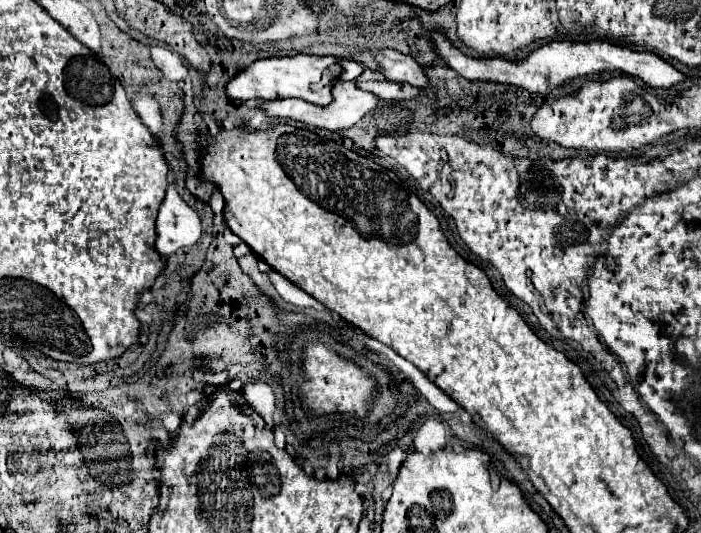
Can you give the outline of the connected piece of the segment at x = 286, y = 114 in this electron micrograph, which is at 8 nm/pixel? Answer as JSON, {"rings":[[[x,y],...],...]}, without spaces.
{"rings":[[[336,81],[334,87],[332,87],[332,97],[334,101],[326,107],[322,105],[314,105],[314,103],[306,103],[302,99],[272,99],[272,101],[260,101],[256,107],[264,109],[264,113],[270,117],[270,119],[294,119],[294,121],[302,121],[302,123],[308,123],[312,127],[318,127],[318,129],[328,129],[328,131],[342,131],[342,129],[350,129],[352,125],[356,125],[366,113],[370,113],[374,107],[376,107],[376,97],[372,93],[366,93],[362,89],[358,89],[356,81]]]}

